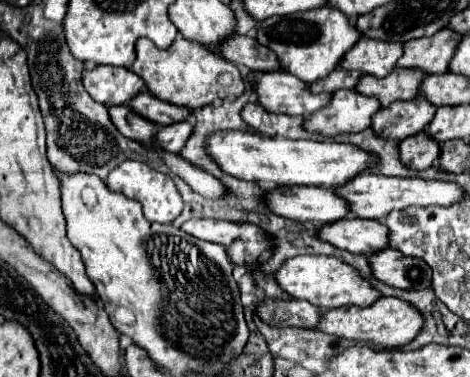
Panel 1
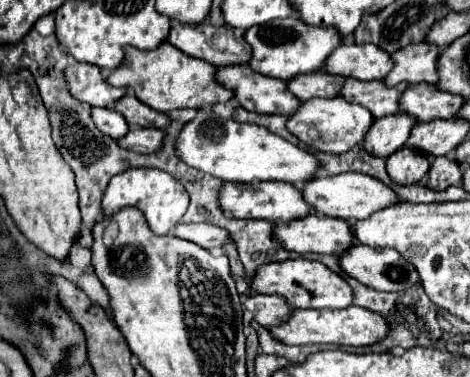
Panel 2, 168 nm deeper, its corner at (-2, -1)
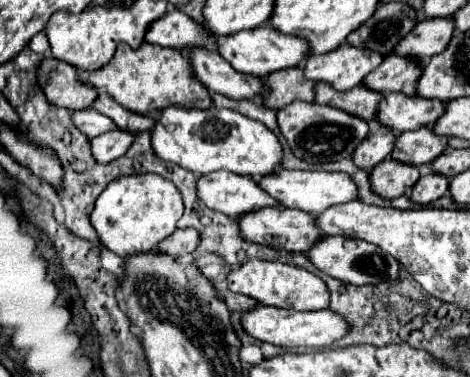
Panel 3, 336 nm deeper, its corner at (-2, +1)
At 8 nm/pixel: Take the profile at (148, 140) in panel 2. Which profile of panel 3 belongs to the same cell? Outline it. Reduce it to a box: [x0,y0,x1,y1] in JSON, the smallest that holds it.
[92,129,136,163]

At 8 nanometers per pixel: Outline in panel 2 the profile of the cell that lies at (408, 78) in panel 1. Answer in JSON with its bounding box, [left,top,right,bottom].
[340,79,406,119]

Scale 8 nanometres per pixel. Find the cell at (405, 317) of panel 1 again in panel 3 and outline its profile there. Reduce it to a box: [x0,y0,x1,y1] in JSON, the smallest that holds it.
[242,305,350,347]

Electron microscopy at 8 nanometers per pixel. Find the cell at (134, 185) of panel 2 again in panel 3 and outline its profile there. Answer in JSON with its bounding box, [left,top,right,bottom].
[90,173,184,257]

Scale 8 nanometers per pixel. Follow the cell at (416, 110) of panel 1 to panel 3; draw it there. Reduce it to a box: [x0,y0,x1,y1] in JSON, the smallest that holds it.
[352,121,396,171]

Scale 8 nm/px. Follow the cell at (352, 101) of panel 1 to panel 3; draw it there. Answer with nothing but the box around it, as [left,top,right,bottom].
[278,101,368,163]

